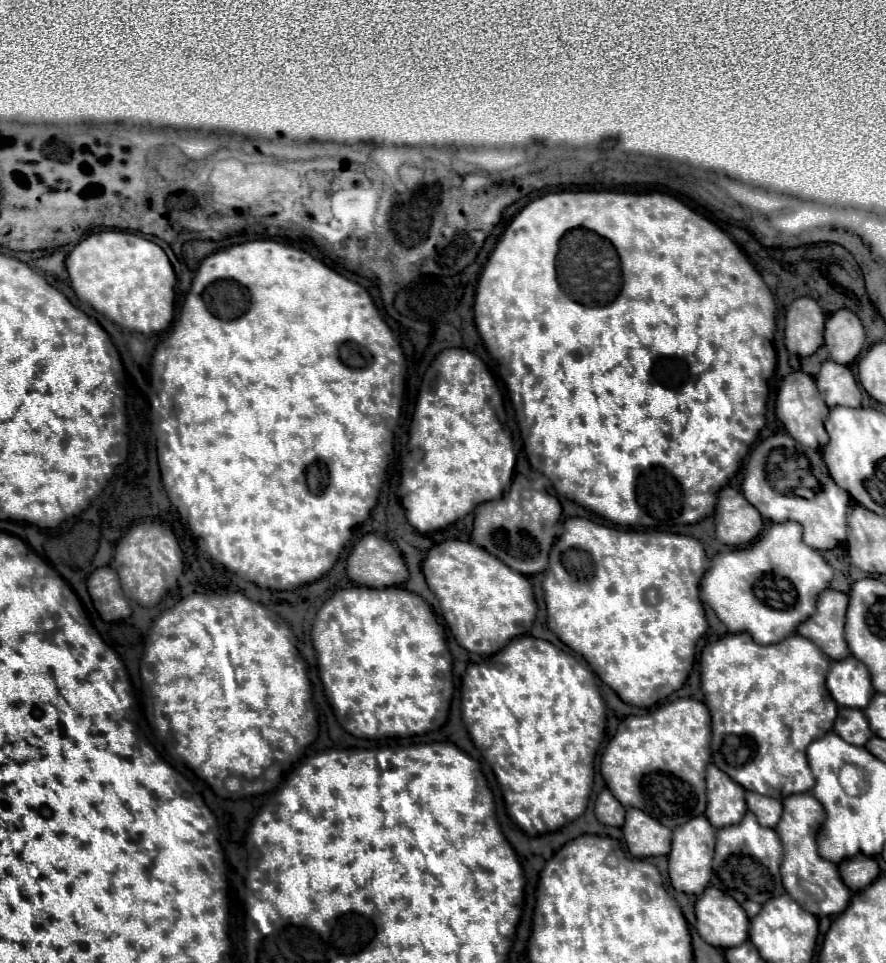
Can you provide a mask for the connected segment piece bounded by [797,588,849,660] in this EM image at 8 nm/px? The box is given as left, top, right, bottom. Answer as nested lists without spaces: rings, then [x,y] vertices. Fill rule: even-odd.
[[[825,590],[817,598],[817,610],[813,616],[797,626],[797,632],[815,642],[831,660],[847,658],[849,648],[843,638],[847,596],[837,590]]]

